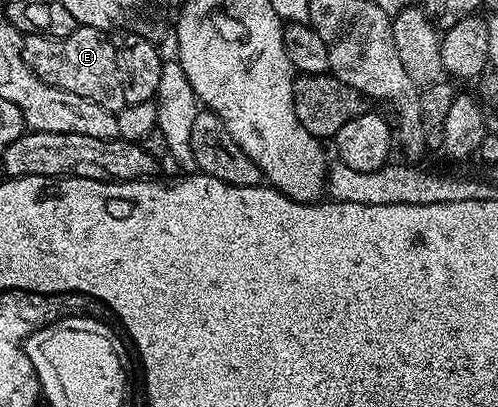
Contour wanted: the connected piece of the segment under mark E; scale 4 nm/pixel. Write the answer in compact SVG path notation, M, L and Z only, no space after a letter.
M76 26L73 33L64 39L51 39L47 35L23 35L23 60L41 81L53 85L57 89L65 89L69 93L77 93L77 97L85 97L101 105L107 111L119 112L127 105L125 92L121 90L121 77L117 74L116 44L110 43L108 36L92 27Z

